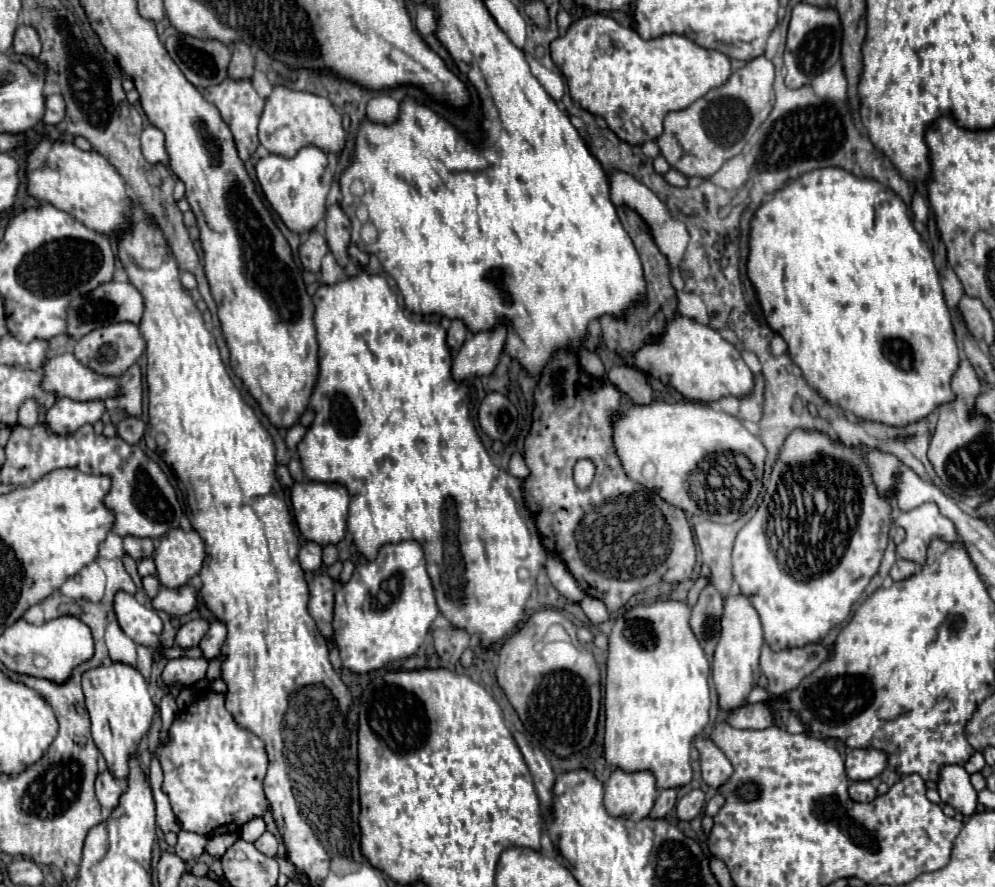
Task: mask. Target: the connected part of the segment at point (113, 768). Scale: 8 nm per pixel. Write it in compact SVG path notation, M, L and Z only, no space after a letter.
M110 662L86 670L82 674L82 690L86 696L86 708L92 722L94 744L106 758L108 770L116 778L126 778L128 758L138 752L138 744L148 734L156 710L146 688L146 680L134 666L124 662Z

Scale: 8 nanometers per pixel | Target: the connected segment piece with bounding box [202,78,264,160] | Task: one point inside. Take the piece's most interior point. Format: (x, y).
(241, 107)

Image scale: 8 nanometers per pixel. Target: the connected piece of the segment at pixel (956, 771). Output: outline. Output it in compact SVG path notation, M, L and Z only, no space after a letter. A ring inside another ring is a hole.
M946 764L940 768L938 794L944 804L950 804L956 812L970 816L976 810L976 790L970 784L970 774L958 764Z

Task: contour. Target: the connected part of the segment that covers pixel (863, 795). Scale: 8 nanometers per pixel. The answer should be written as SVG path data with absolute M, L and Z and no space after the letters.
M858 780L858 782L850 782L850 798L854 802L870 802L876 798L876 788L872 786L872 782L868 780Z

